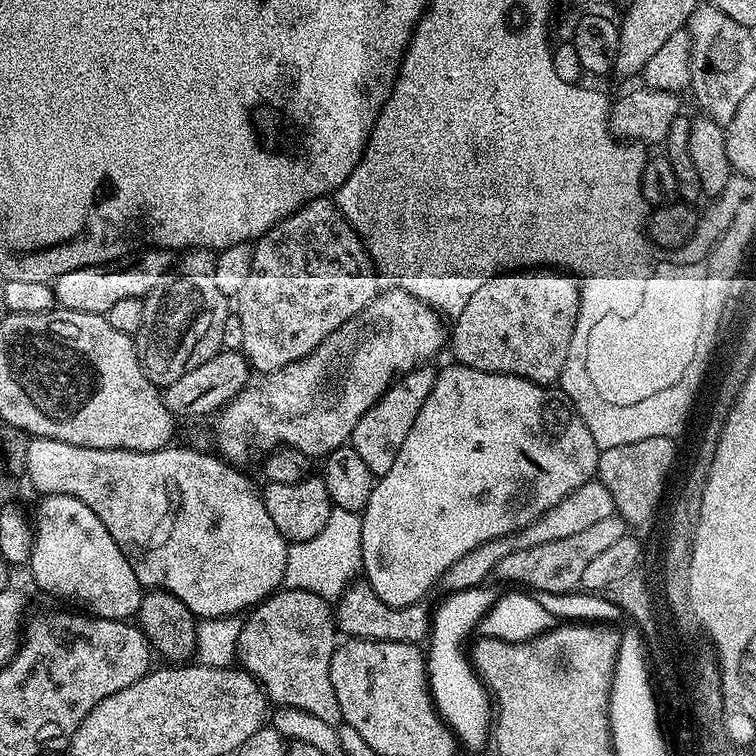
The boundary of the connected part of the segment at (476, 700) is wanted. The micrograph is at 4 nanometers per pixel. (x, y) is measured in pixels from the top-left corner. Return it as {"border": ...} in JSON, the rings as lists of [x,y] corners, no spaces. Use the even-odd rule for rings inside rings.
{"border":[[[483,584],[464,591],[449,593],[438,608],[433,611],[432,630],[429,633],[425,664],[428,685],[436,710],[454,737],[472,752],[480,751],[490,740],[492,726],[492,702],[489,691],[473,666],[462,644],[475,633],[479,622],[488,613],[498,597],[497,590]]]}

